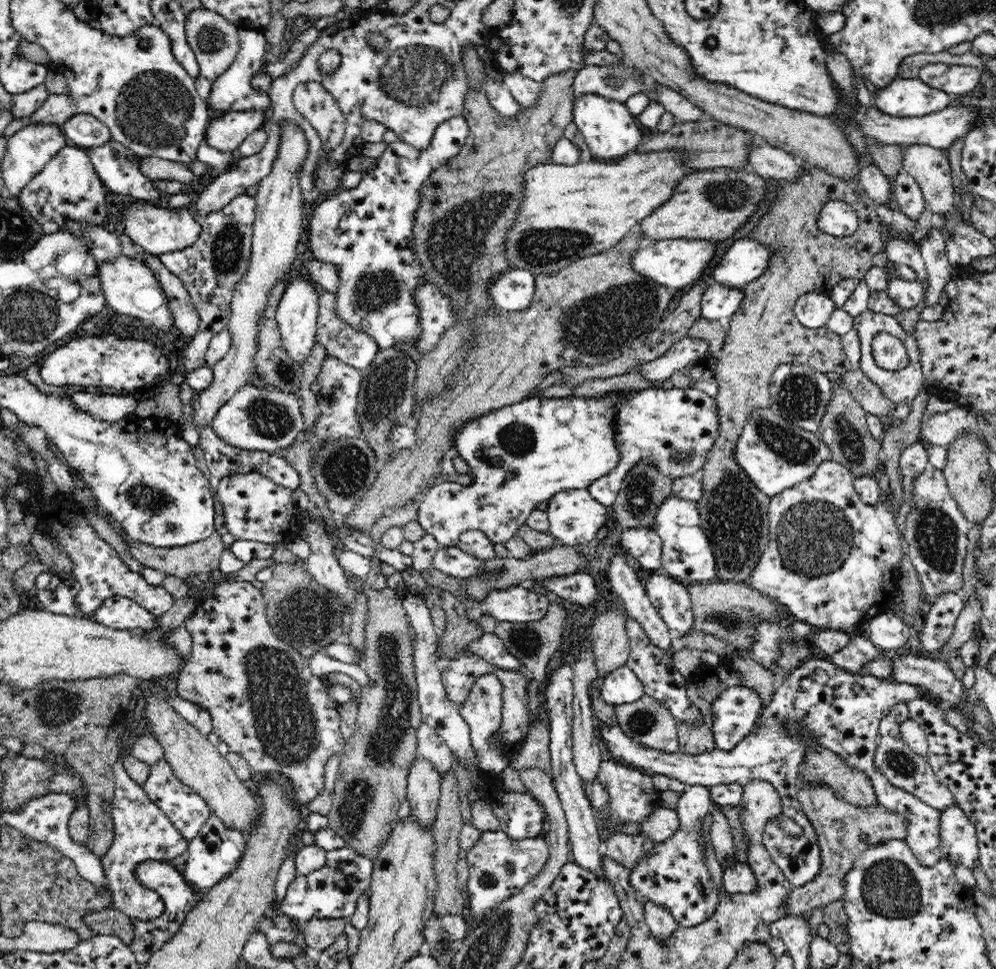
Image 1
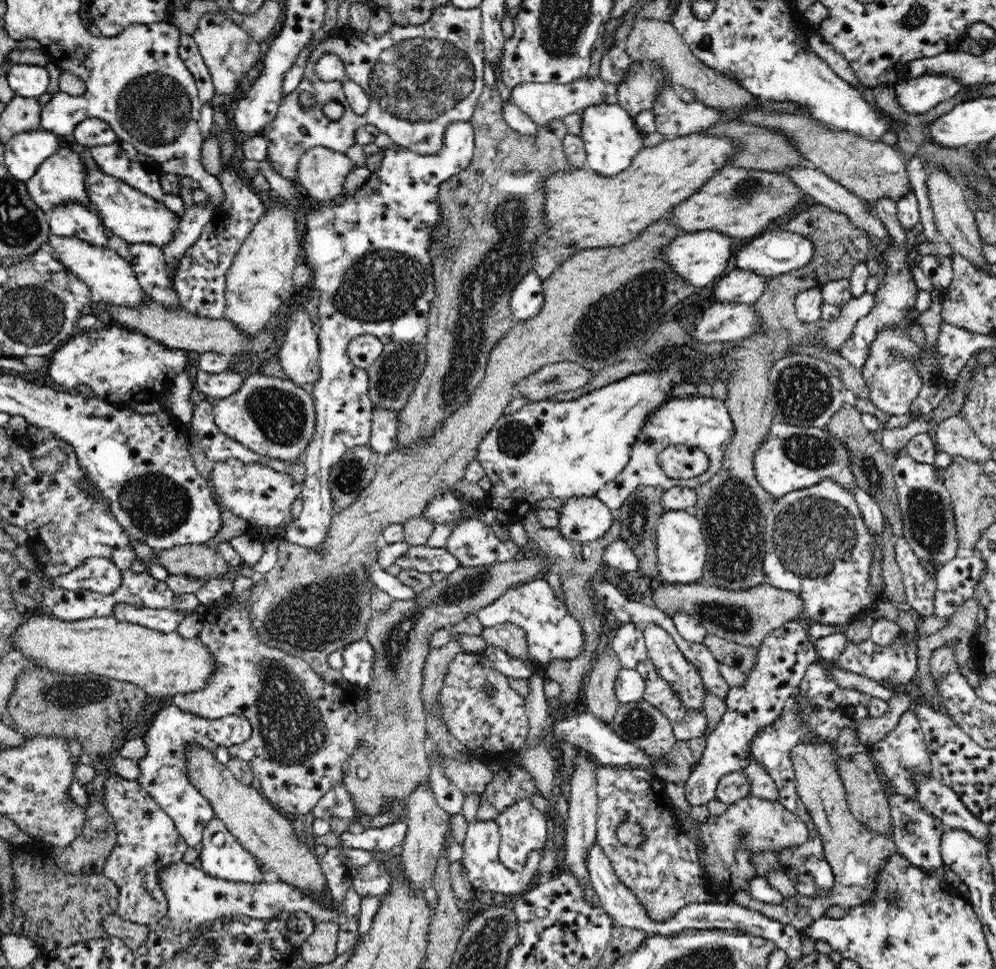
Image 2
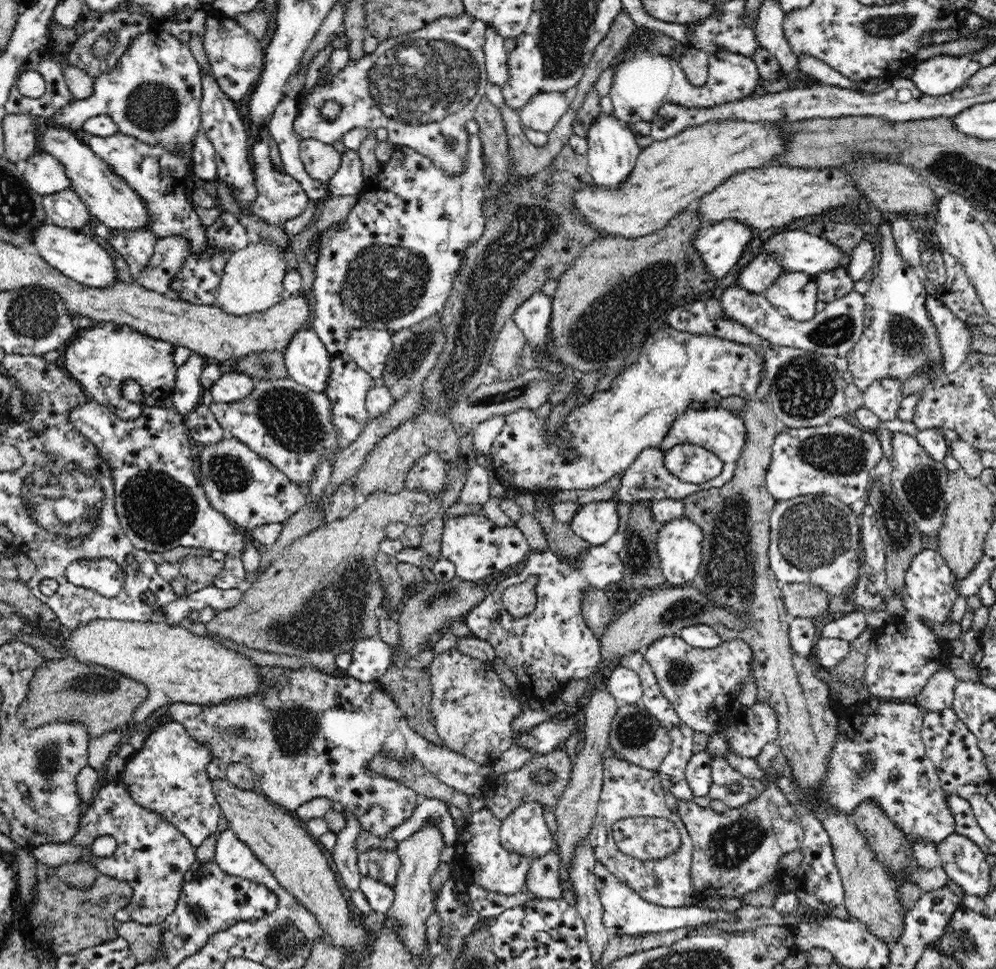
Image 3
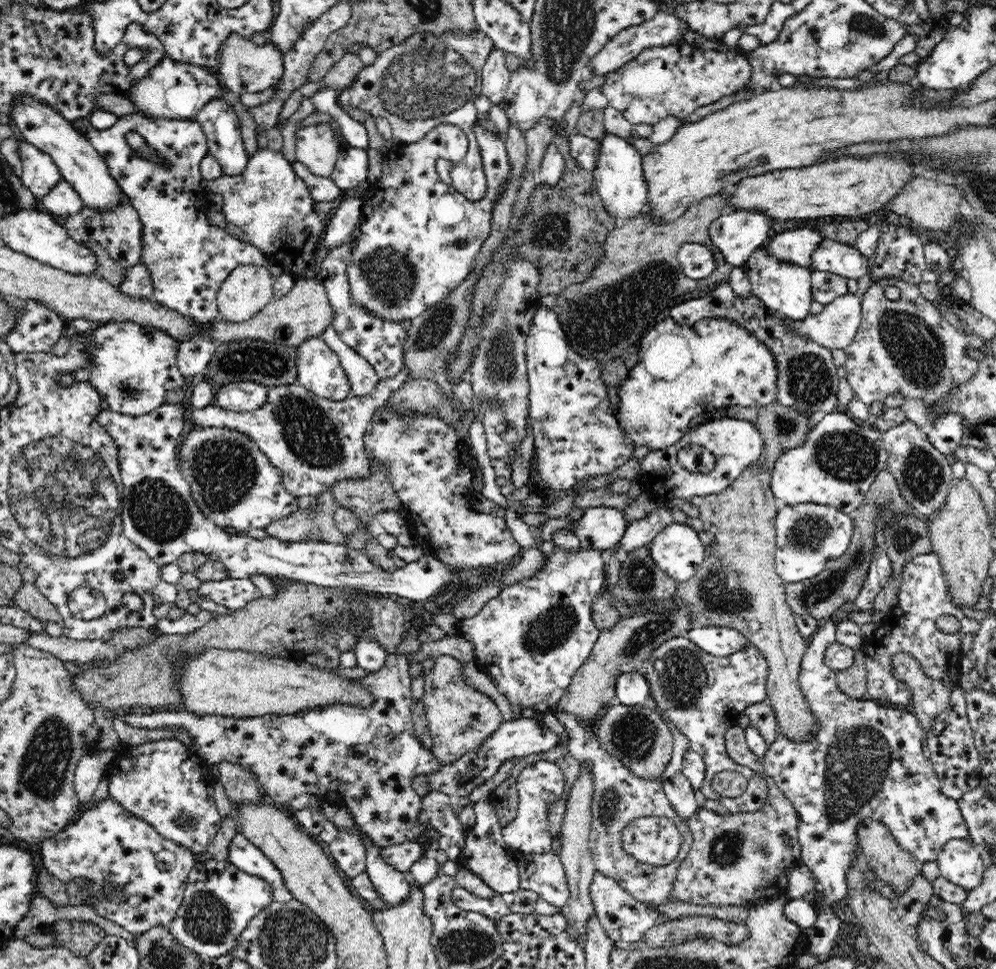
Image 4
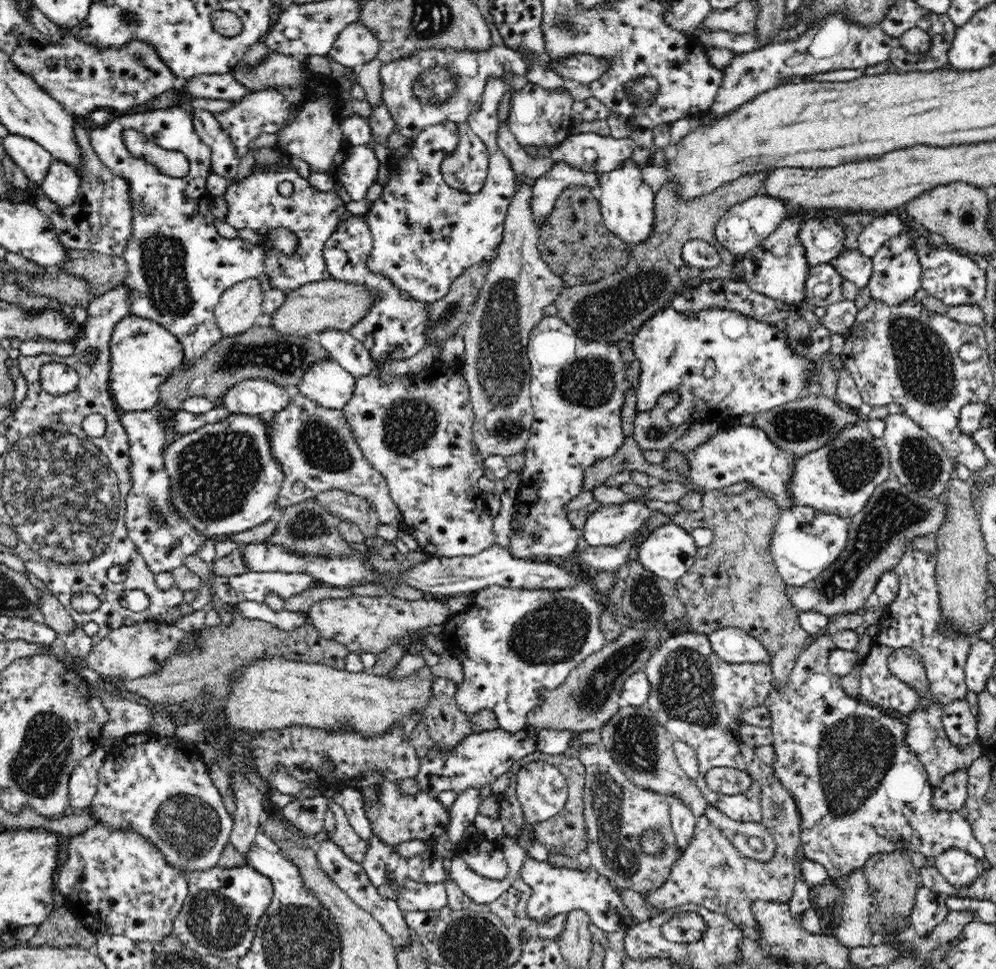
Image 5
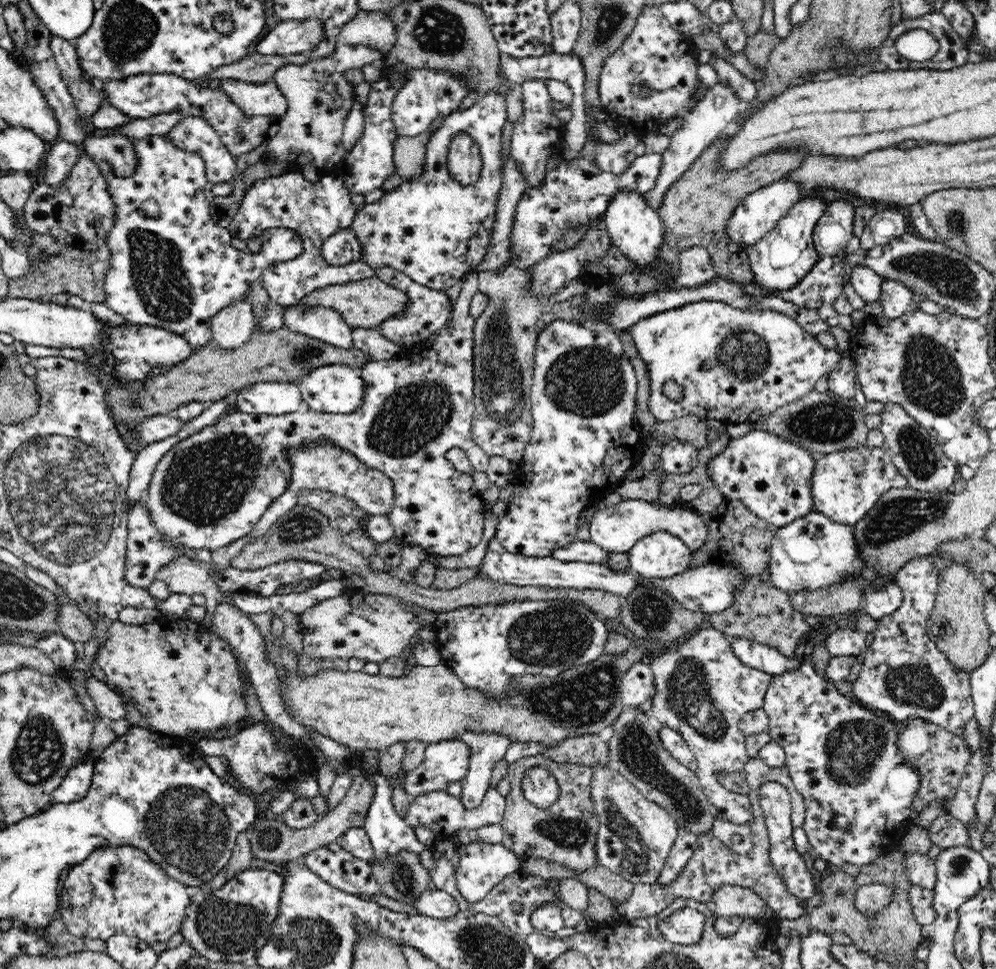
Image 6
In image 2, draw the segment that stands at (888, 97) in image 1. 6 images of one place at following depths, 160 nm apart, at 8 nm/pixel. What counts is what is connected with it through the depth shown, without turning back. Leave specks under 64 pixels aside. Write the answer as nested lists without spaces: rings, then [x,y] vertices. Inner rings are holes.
[[[924,74],[919,78],[902,78],[895,84],[896,97],[908,114],[927,114],[940,102],[956,96],[962,85],[948,75]]]

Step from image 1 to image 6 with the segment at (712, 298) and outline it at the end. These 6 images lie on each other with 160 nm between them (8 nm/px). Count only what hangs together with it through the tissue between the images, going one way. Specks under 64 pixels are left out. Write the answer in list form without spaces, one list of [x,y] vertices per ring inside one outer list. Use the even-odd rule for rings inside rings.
[[[838,199],[828,206],[813,230],[813,243],[819,258],[834,256],[846,248],[853,236],[855,214],[856,209],[850,201]]]

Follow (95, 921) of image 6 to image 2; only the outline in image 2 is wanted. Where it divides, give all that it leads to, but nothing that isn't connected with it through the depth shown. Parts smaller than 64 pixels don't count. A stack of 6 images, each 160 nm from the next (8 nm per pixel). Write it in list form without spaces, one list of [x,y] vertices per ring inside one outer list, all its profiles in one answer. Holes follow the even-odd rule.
[[[116,774],[107,775],[100,783],[103,793],[103,804],[109,816],[115,821],[117,839],[110,856],[106,859],[103,873],[119,888],[119,905],[117,913],[123,919],[141,924],[153,925],[162,920],[167,914],[168,901],[164,888],[161,886],[160,872],[170,865],[180,862],[189,845],[178,833],[174,821],[162,810],[144,789],[140,788],[138,781],[126,780]]]

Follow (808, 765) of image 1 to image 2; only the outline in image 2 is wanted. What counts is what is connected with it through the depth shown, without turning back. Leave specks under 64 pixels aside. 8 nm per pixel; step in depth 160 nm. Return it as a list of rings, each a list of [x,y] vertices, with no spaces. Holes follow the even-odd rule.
[[[844,728],[834,746],[838,746],[838,756],[835,760],[836,769],[842,771],[842,782],[845,786],[851,813],[860,823],[866,825],[871,833],[883,834],[887,838],[893,838],[894,827],[889,802],[886,794],[882,791],[882,785],[880,785],[880,779],[874,771],[874,766],[870,762],[870,755],[866,753],[866,745],[858,739],[855,730]]]

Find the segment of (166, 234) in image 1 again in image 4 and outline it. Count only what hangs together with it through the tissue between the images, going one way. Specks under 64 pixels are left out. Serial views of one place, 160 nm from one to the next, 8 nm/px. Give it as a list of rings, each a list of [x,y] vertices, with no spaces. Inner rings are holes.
[[[26,98],[14,106],[12,122],[22,132],[20,136],[24,136],[23,141],[40,148],[42,153],[53,158],[61,178],[74,187],[86,207],[94,208],[96,211],[106,211],[107,208],[112,208],[126,199],[118,183],[110,175],[106,162],[92,147],[86,136],[72,128],[70,121],[64,120],[64,117],[54,110],[54,107],[50,107],[50,104]]]

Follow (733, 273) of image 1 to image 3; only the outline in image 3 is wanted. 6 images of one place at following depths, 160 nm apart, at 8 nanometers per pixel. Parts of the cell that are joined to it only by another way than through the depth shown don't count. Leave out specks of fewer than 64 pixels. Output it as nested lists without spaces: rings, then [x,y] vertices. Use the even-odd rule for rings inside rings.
[[[796,229],[781,231],[768,238],[765,245],[762,246],[762,250],[763,254],[769,254],[769,256],[773,256],[777,260],[777,264],[783,267],[782,272],[798,271],[812,276],[840,267],[847,268],[850,260],[850,256],[846,256],[840,248],[826,239]]]

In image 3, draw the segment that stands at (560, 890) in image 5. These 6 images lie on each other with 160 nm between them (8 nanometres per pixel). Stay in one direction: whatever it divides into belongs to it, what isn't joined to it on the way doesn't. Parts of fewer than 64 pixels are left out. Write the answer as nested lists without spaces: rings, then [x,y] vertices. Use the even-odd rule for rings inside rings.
[[[549,854],[530,859],[530,870],[526,876],[525,890],[540,898],[557,899],[560,896],[559,883],[556,878],[560,875],[557,858]],[[602,863],[595,864],[595,885],[603,906],[603,923],[612,934],[640,936],[650,932],[666,932],[684,926],[702,926],[714,922],[730,922],[734,913],[702,907],[700,904],[668,908],[646,902],[629,886],[622,884]]]

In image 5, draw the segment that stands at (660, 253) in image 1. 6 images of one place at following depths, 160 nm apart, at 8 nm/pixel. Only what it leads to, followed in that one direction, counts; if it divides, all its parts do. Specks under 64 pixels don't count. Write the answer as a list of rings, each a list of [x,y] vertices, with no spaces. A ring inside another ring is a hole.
[[[760,193],[748,198],[745,202],[732,206],[715,226],[715,235],[718,242],[726,247],[726,250],[736,256],[745,255],[752,248],[760,246],[760,243],[768,238],[788,217],[788,213],[788,206],[782,202],[781,198],[774,198],[770,194]]]

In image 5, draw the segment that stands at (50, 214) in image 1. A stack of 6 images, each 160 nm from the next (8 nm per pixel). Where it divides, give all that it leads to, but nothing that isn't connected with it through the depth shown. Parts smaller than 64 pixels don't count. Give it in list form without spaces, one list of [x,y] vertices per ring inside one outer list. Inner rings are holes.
[[[19,135],[6,136],[3,148],[7,157],[14,161],[30,182],[41,186],[54,159],[40,144]]]

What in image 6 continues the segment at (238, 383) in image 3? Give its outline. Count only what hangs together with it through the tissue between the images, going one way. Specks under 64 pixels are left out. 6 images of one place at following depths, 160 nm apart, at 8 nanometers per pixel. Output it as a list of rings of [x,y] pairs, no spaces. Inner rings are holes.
[[[284,381],[254,383],[236,393],[233,408],[253,415],[293,413],[303,400],[299,385]]]

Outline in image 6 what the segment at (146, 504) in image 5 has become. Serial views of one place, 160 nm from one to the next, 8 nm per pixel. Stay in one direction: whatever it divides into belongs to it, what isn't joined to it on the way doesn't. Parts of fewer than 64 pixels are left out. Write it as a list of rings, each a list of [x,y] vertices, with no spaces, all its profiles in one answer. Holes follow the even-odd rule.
[[[145,495],[142,496],[142,499],[136,501],[128,511],[125,580],[131,586],[147,589],[152,582],[155,582],[157,573],[164,566],[167,566],[172,560],[179,558],[178,550],[180,548],[172,546],[170,541],[166,541],[166,537],[160,535],[160,532],[152,523],[152,517],[150,517],[150,513],[146,509],[144,500]]]

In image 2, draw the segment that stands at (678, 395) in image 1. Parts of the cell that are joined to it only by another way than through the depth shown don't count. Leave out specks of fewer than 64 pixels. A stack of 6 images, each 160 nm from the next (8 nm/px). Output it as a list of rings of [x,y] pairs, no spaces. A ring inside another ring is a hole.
[[[700,394],[685,398],[674,397],[666,404],[660,405],[657,412],[649,418],[648,424],[638,433],[637,440],[634,441],[631,457],[625,468],[618,473],[614,480],[602,486],[595,496],[612,512],[617,513],[618,509],[624,504],[626,497],[634,490],[642,487],[668,490],[673,486],[682,486],[696,489],[720,472],[726,447],[732,442],[733,428],[733,420],[730,418],[729,410],[726,408],[724,401]],[[678,444],[696,446],[702,452],[705,452],[709,458],[708,468],[694,478],[668,478],[658,464],[657,456],[667,446]]]

